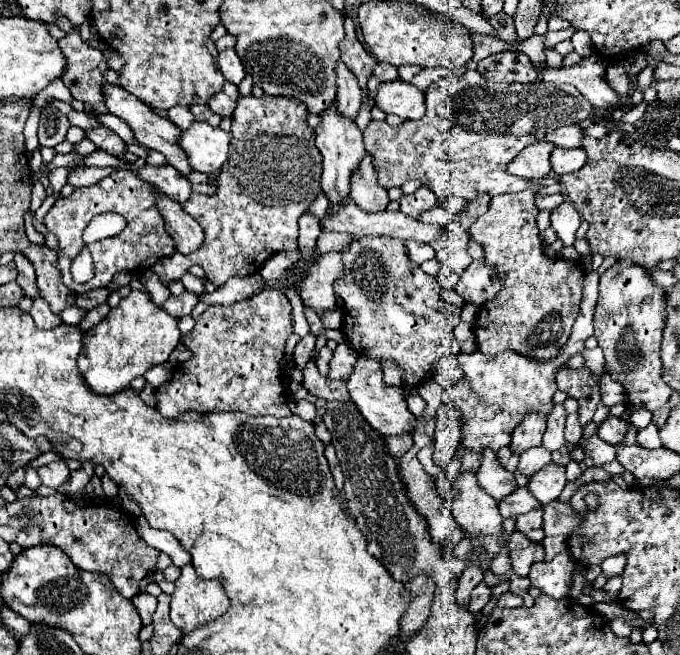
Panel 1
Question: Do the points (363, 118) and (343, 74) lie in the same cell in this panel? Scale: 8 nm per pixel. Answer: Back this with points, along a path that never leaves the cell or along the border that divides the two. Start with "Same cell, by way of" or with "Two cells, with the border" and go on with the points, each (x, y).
Two cells, with the border (354, 120), (356, 119), (357, 114), (359, 113), (359, 110), (361, 108), (361, 104), (363, 102), (363, 88)

